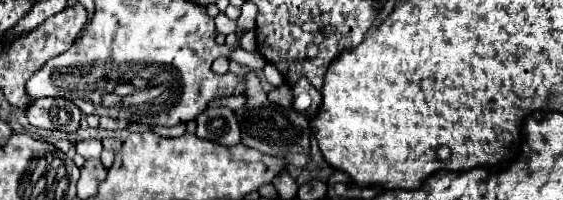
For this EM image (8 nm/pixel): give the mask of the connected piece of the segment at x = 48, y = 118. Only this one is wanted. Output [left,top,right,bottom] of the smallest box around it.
[27,98,81,132]

